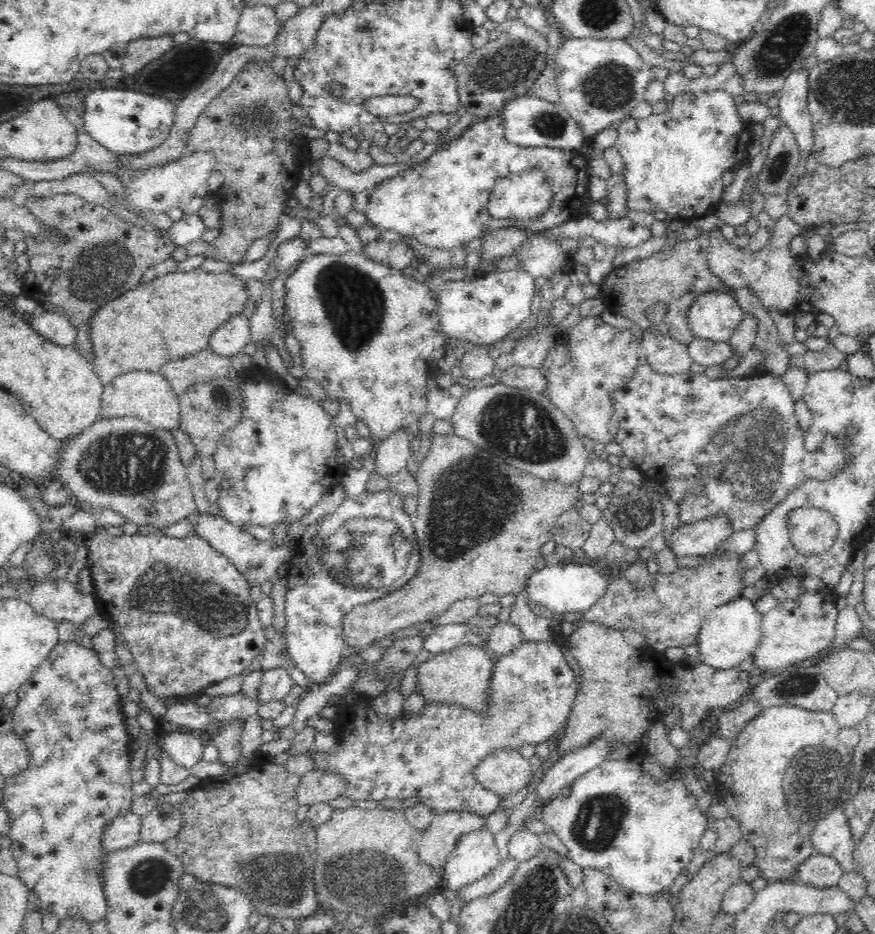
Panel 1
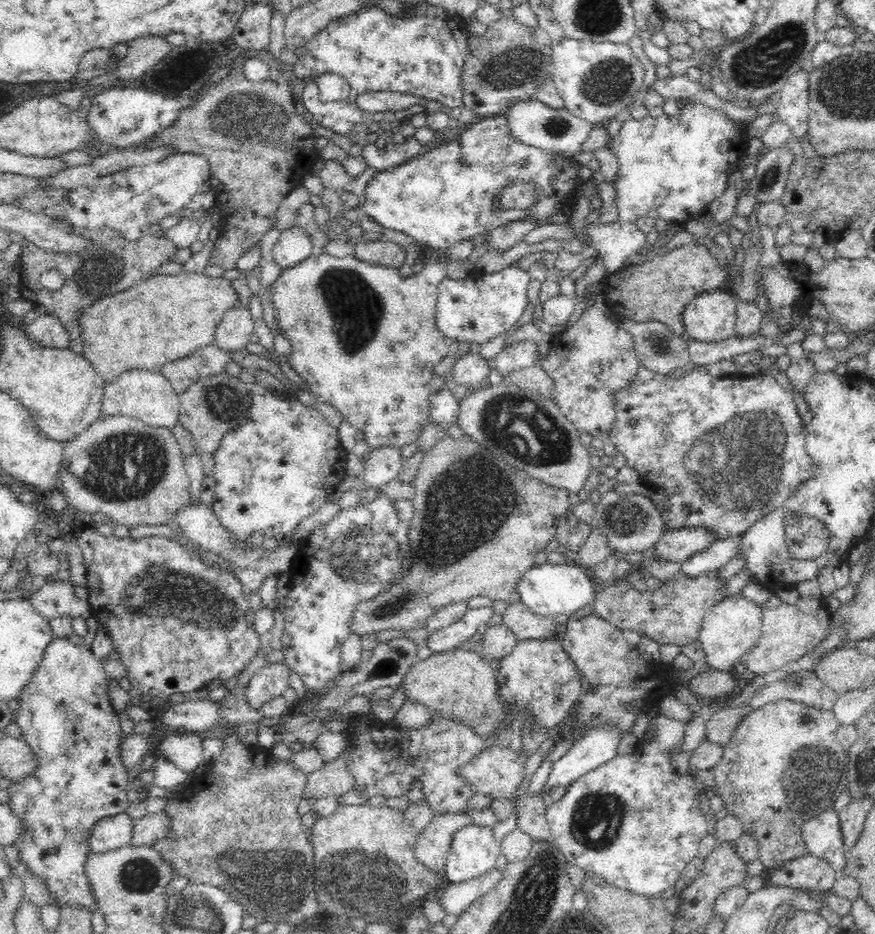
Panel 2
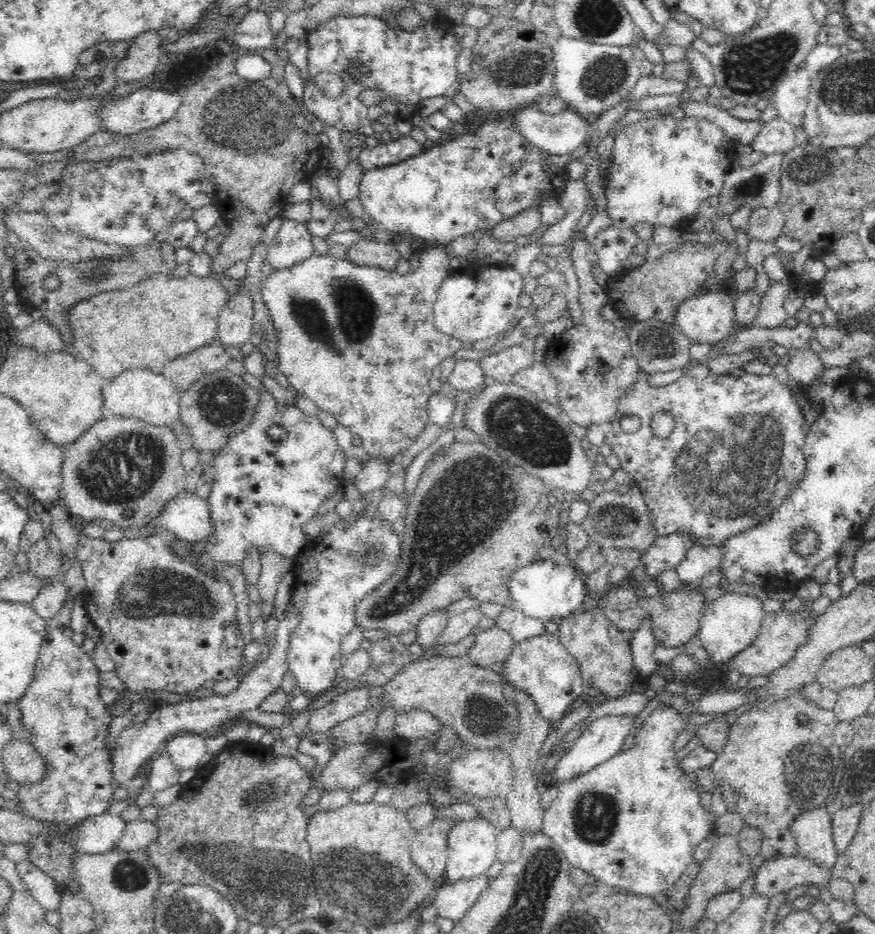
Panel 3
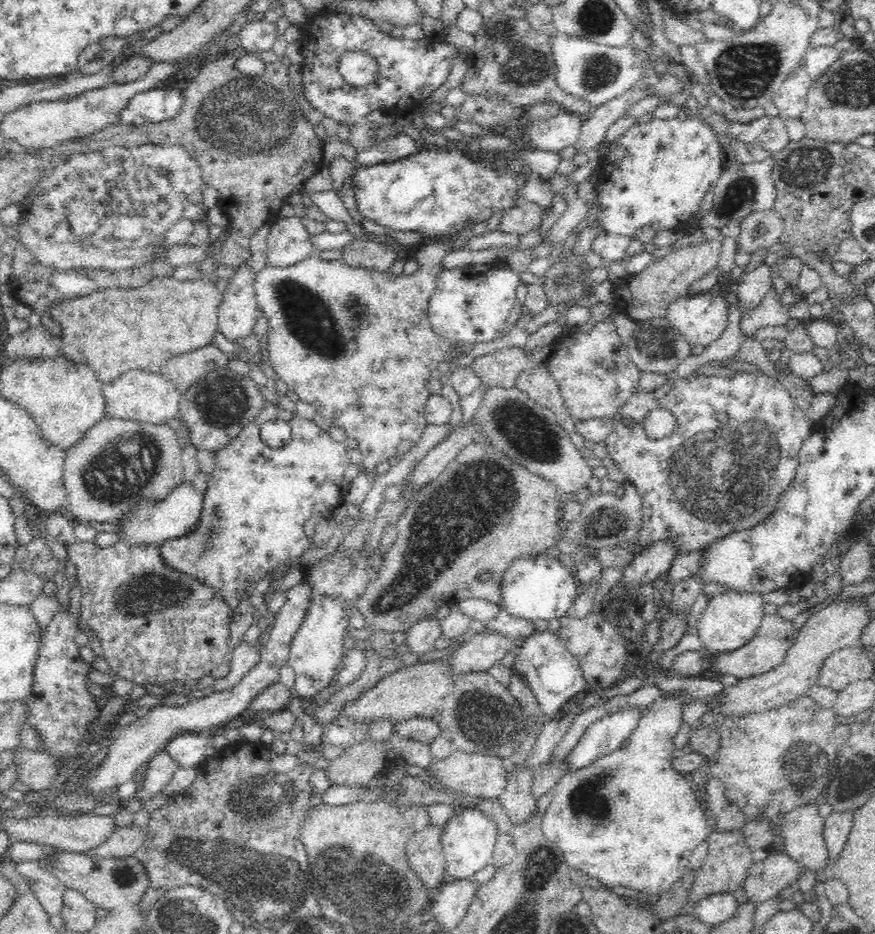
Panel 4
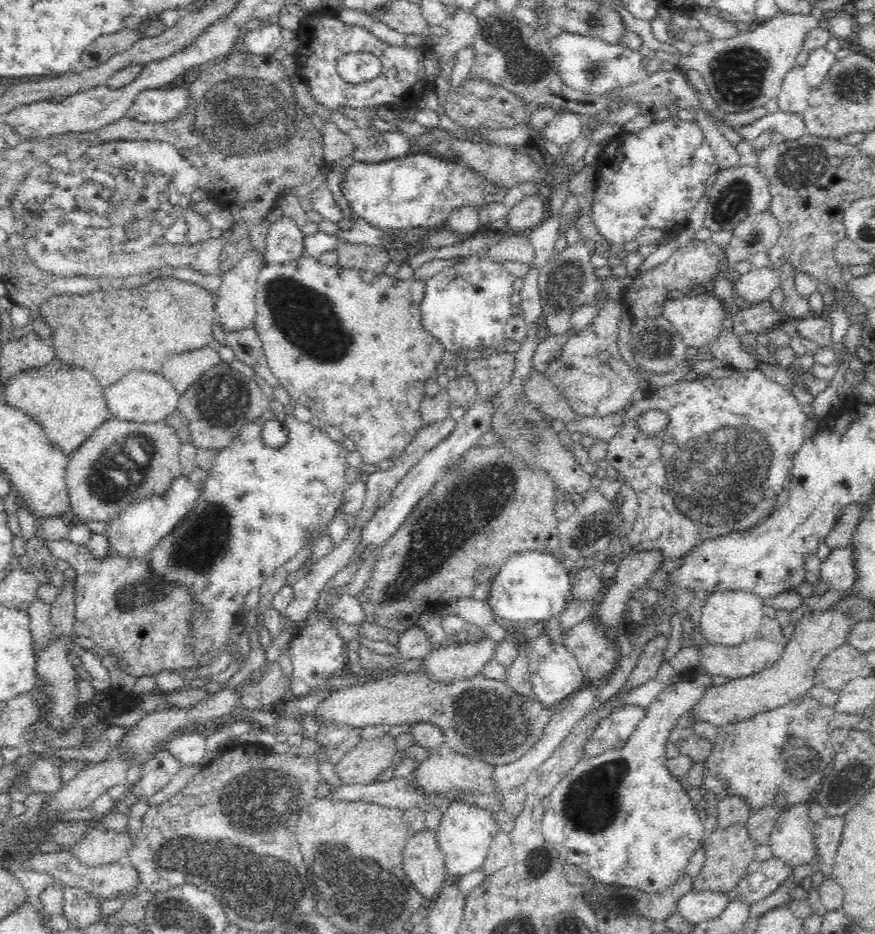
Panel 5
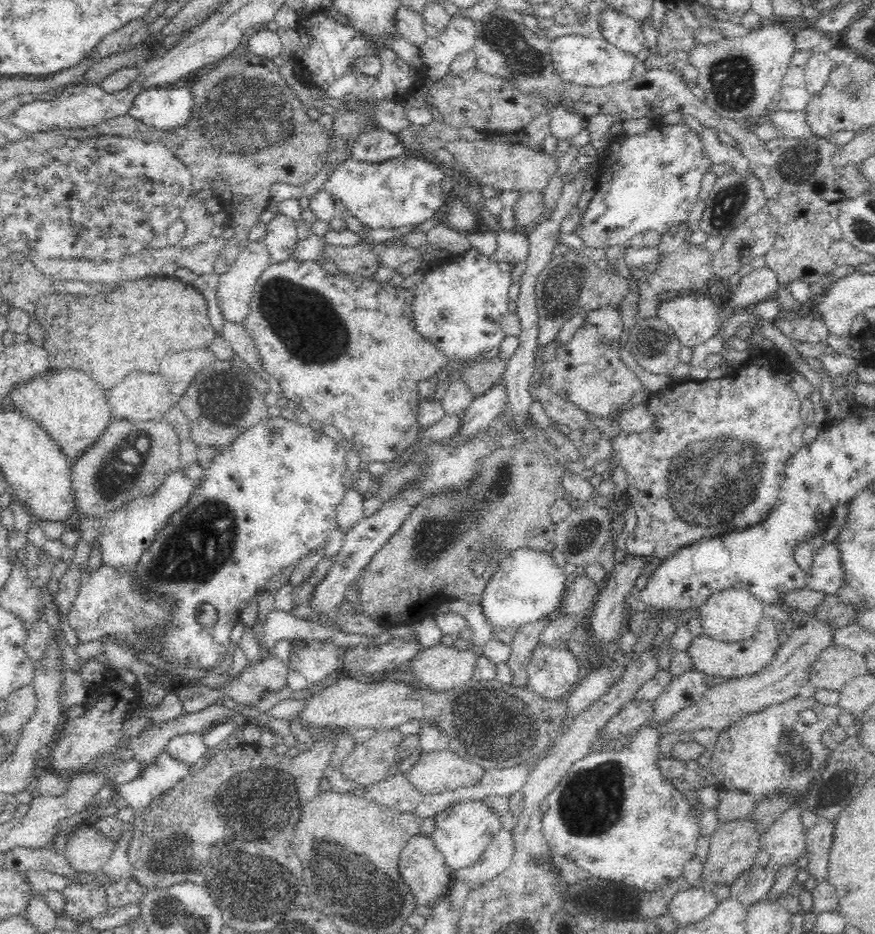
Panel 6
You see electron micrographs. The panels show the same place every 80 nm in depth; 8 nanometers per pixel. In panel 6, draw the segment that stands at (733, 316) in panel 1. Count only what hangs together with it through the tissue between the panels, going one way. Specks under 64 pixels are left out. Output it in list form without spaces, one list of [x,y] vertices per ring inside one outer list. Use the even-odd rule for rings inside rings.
[[[705,291],[662,301],[657,317],[676,333],[680,344],[694,348],[716,336],[720,319],[719,301]]]

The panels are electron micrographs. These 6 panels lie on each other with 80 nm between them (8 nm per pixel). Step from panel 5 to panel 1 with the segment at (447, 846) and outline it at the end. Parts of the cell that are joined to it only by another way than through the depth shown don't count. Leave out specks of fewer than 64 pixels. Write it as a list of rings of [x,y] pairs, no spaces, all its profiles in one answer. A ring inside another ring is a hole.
[[[487,827],[462,834],[441,870],[448,889],[457,892],[498,866],[501,859],[494,836]]]

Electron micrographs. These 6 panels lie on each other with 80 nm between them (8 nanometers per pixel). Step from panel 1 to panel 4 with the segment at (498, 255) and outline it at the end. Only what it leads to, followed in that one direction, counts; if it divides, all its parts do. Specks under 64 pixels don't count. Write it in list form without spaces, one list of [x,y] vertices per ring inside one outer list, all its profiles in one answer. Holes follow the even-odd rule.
[[[536,202],[510,207],[503,212],[498,230],[517,235],[526,235],[536,231],[542,225],[545,216],[542,206]]]

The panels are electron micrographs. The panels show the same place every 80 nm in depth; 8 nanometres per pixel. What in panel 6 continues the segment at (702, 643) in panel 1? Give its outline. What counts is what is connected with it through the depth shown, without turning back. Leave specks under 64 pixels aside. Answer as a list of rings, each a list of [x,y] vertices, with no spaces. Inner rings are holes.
[[[730,587],[721,591],[713,592],[710,598],[699,607],[699,620],[703,628],[703,633],[716,640],[738,642],[745,638],[750,638],[759,628],[760,621],[765,613],[762,609],[766,607],[760,599],[756,598],[749,590]]]

